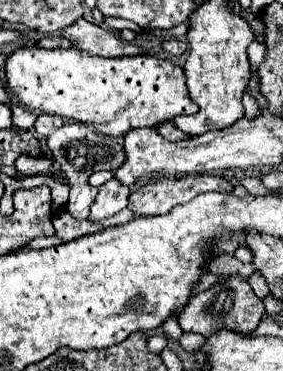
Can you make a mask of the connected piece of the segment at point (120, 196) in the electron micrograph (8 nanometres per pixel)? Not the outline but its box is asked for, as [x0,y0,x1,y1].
[90,178,128,222]

